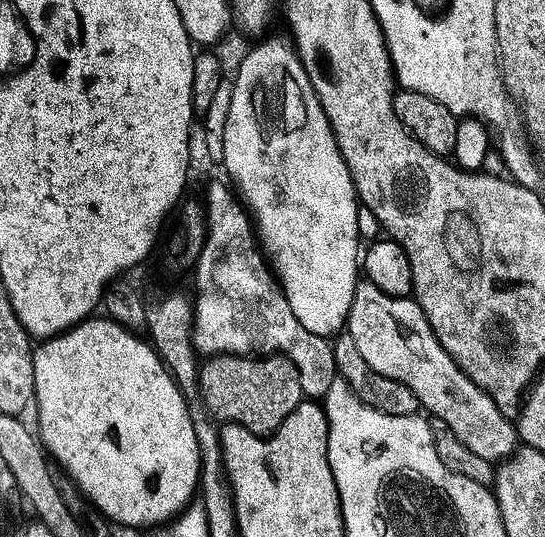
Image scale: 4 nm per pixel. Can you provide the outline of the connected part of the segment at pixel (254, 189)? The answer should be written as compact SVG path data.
M269 39L266 43L259 44L242 61L241 68L237 71L237 80L232 80L231 86L233 96L231 97L231 113L227 113L227 133L223 137L223 153L225 154L223 166L229 170L230 177L228 176L228 178L231 180L232 186L239 192L240 198L255 224L260 246L263 248L281 288L285 291L287 301L291 305L291 313L295 313L295 317L299 317L299 325L303 325L303 329L307 329L307 333L317 335L320 339L332 340L346 330L349 314L355 301L357 285L363 275L363 240L359 231L361 207L357 198L357 186L353 184L347 161L341 156L341 150L333 135L327 113L311 85L311 77L303 65L303 61L297 56L297 48L293 46L292 42L285 40L284 43L281 39Z

